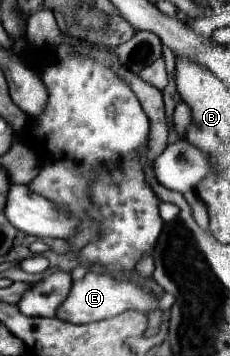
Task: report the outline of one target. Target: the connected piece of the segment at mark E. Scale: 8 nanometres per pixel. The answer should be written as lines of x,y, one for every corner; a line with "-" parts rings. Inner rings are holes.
87,273
81,281
73,283
69,297
63,301
63,305
57,311
57,317
63,321
71,321
71,323
91,323
91,321
115,317
127,309
137,309
137,311
145,313
145,311
161,307
163,311
167,311
167,309
171,309
173,303
175,303
173,295
165,293
161,299
153,299
151,295
147,295
139,285
135,285
129,279
113,279
111,275

